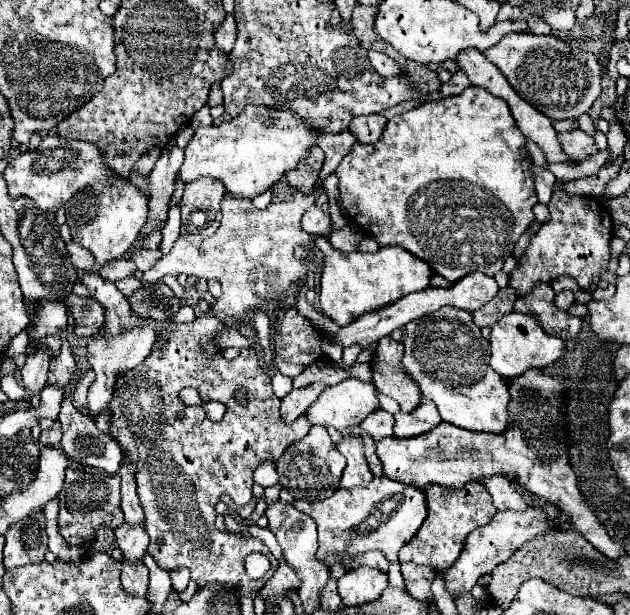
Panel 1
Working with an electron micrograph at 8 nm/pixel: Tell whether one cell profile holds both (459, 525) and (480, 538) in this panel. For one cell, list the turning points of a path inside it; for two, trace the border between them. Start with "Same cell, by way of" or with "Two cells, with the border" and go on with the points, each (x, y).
Two cells, with the border (439, 573), (451, 567), (459, 558), (467, 535), (476, 528), (487, 525), (497, 514), (498, 510)

